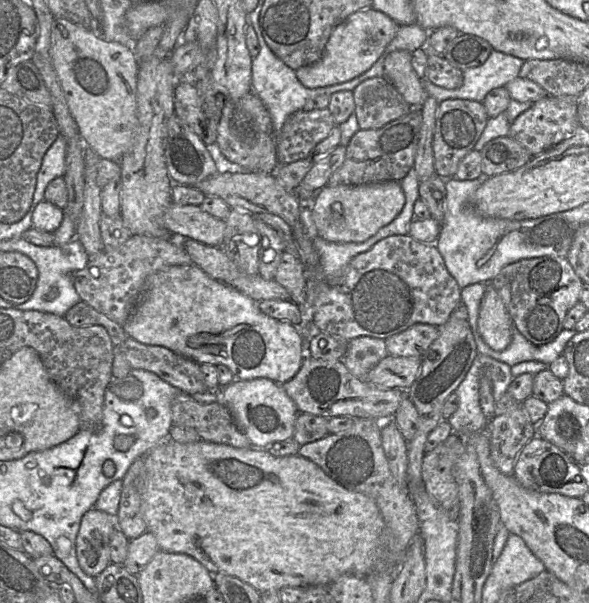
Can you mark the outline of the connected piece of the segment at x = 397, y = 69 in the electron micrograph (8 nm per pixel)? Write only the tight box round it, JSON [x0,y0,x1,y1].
[384,50,429,108]

